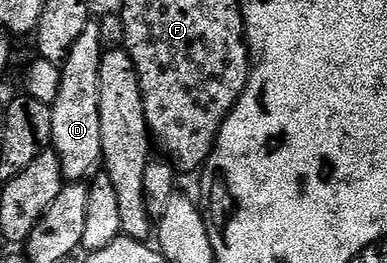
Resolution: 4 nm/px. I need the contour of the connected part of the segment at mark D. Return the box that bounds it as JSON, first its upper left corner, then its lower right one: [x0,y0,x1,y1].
[50,22,104,183]

